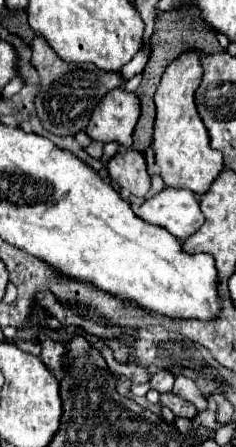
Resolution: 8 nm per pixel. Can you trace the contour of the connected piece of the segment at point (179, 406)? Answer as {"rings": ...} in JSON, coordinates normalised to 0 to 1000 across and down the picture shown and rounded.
{"rings":[[[729,879],[686,884],[686,906],[703,906],[737,928],[780,933],[780,937],[822,937],[839,928],[839,919],[814,902],[797,902],[788,893],[771,893],[754,884],[729,884]]]}

